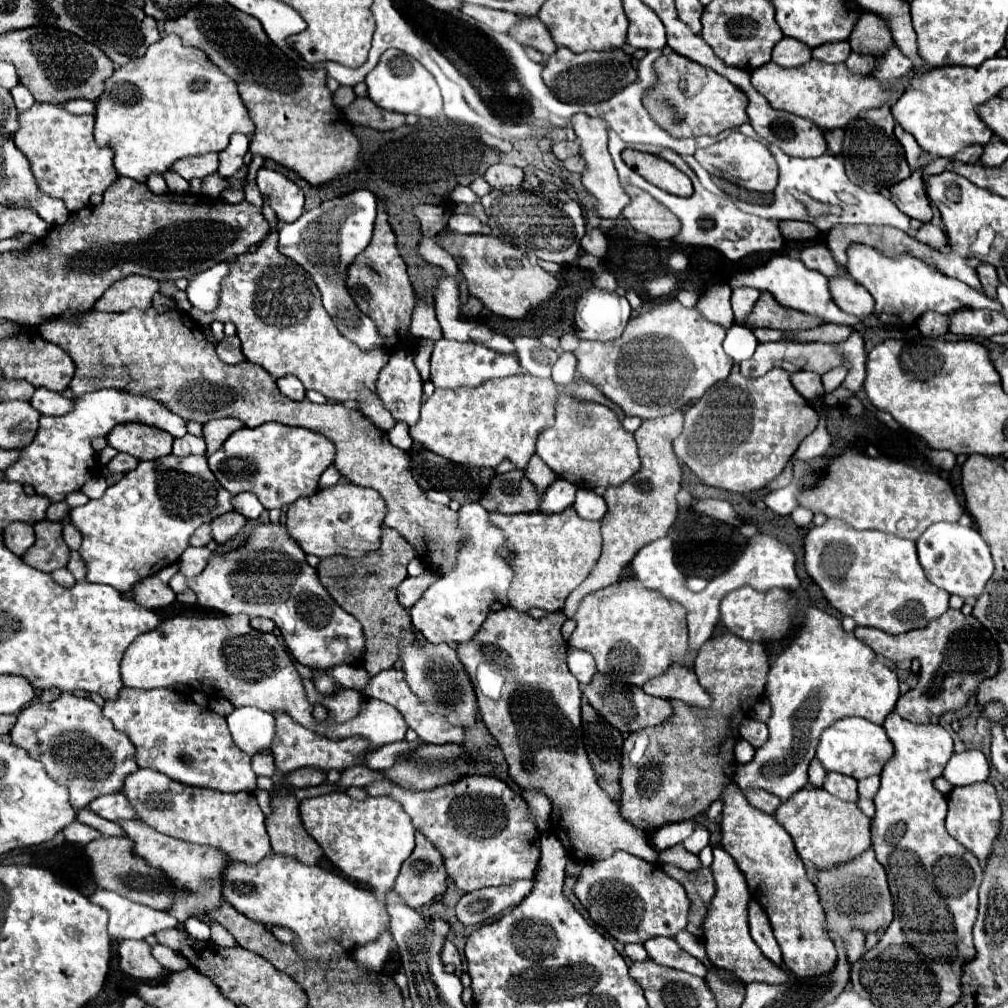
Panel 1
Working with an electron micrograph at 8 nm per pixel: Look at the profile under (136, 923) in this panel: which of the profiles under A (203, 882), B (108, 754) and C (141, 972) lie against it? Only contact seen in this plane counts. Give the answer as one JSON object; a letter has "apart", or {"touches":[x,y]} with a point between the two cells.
{"A":{"touches":[174,916]},"B":"apart","C":{"touches":[131,938]}}

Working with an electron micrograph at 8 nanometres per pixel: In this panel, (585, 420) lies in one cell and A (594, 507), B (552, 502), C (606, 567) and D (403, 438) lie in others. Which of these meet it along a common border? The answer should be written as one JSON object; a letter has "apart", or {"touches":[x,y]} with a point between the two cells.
{"A":{"touches":[588,486]},"B":{"touches":[569,481]},"C":{"touches":[633,473]},"D":"apart"}

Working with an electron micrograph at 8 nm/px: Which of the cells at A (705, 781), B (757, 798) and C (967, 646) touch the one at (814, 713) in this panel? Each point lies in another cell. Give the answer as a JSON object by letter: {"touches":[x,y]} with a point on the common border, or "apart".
{"A":{"touches":[767,680]},"B":{"touches":[767,791]},"C":{"touches":[869,646]}}

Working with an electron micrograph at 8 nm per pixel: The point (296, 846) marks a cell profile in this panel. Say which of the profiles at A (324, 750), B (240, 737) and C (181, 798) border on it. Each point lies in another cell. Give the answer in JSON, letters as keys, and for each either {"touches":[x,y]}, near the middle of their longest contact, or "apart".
{"A":"apart","B":"apart","C":{"touches":[268,834]}}

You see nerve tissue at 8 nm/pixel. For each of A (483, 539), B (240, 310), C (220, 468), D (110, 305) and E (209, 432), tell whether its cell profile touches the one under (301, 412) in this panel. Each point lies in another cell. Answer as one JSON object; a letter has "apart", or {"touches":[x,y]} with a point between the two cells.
{"A":{"touches":[460,546]},"B":{"touches":[262,367]},"C":{"touches":[300,426]},"D":{"touches":[121,311]},"E":{"touches":[225,417]}}

